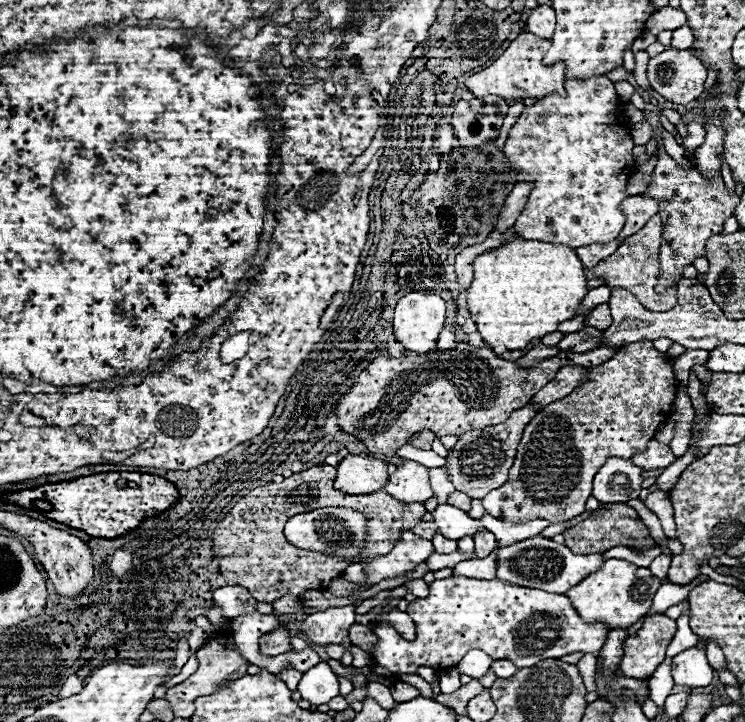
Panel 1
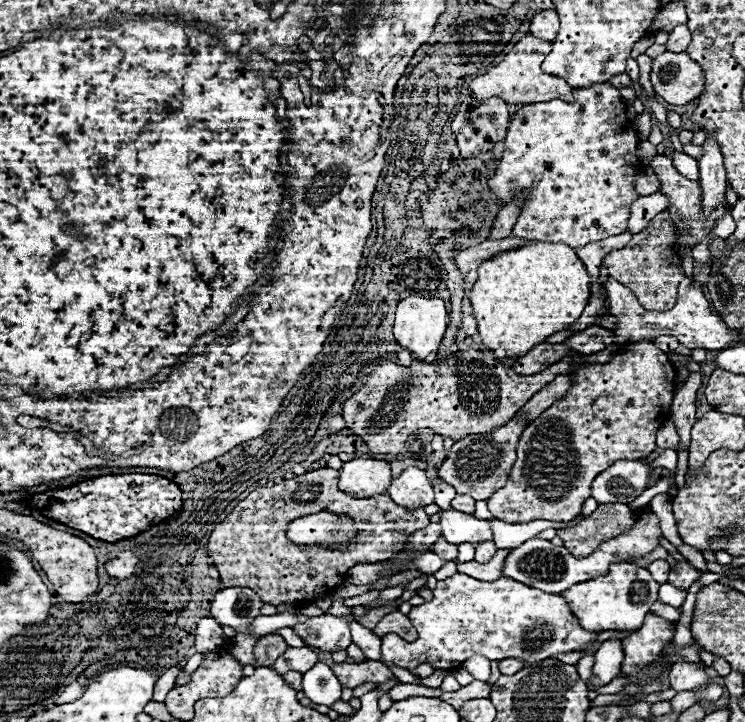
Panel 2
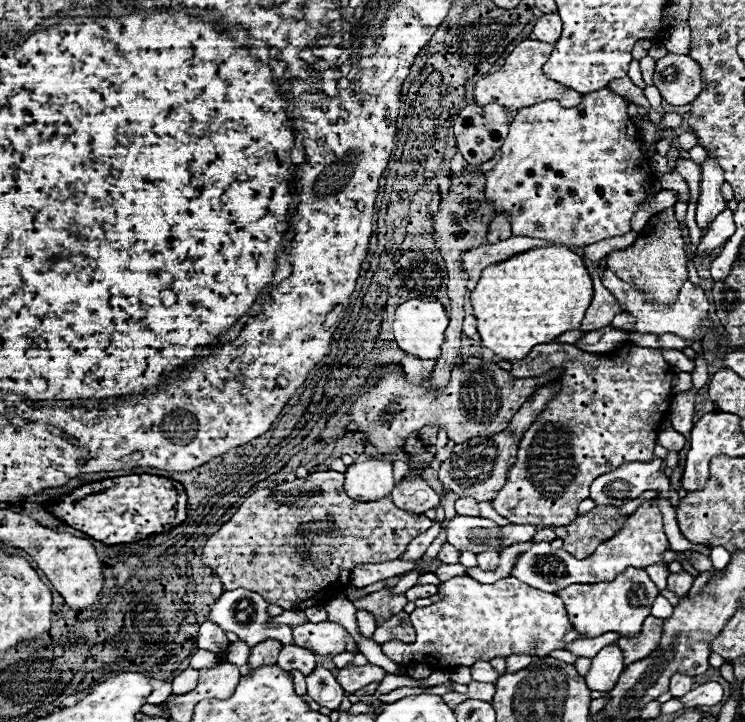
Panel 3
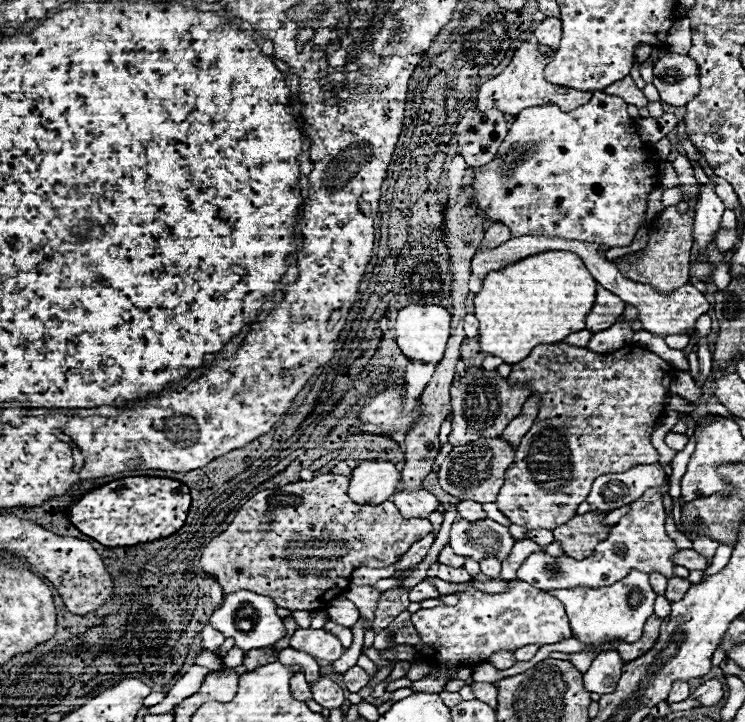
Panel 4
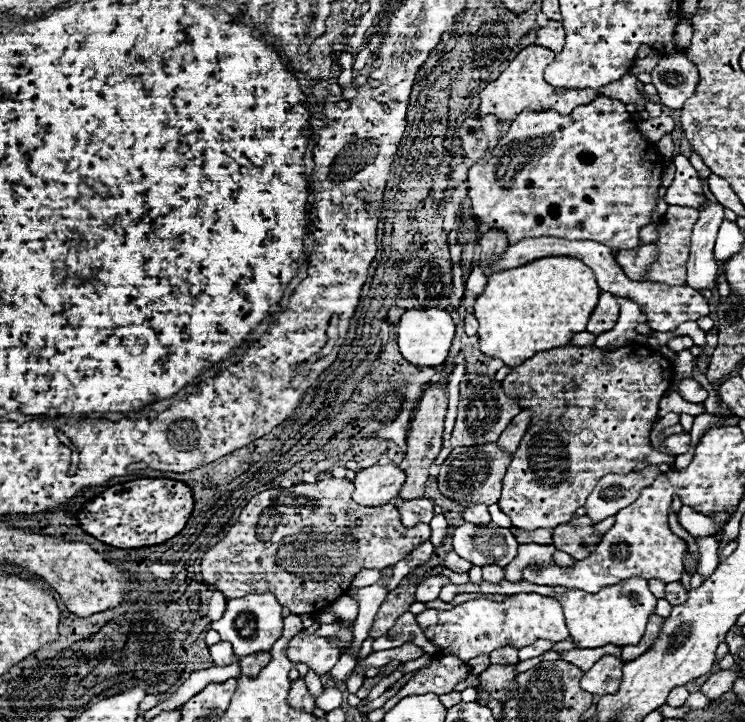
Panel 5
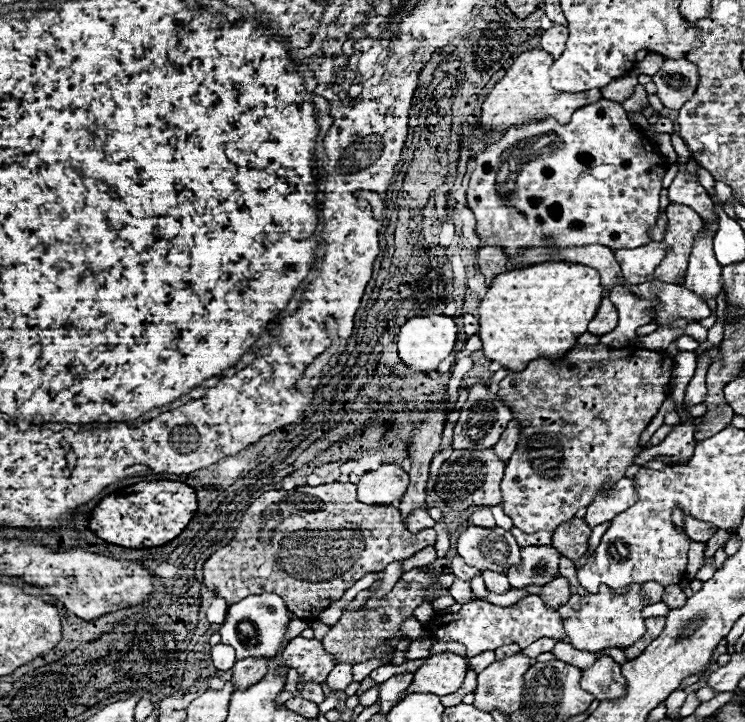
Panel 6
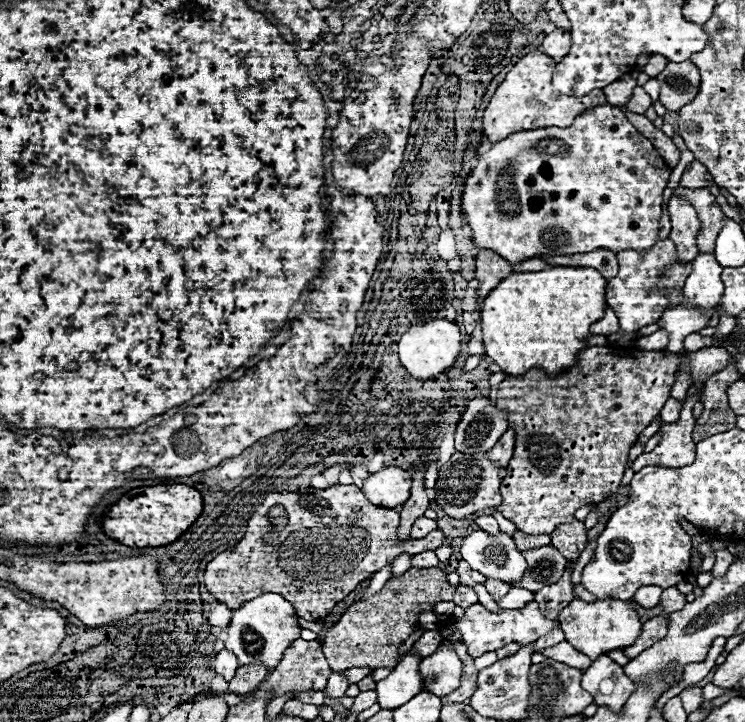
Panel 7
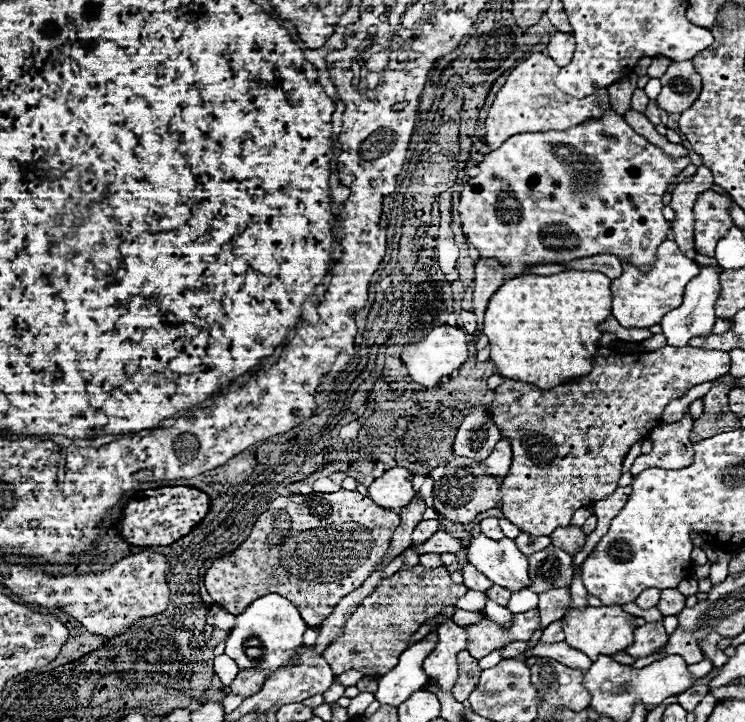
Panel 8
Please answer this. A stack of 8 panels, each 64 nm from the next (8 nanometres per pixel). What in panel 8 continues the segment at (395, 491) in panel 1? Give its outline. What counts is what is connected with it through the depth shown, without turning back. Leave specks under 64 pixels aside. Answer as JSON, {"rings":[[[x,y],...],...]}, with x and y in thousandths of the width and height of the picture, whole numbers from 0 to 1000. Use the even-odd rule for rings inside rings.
{"rings":[[[566,720],[553,737],[553,751],[556,753],[569,753],[580,742],[580,737],[585,737],[588,731],[591,731],[588,720]]]}

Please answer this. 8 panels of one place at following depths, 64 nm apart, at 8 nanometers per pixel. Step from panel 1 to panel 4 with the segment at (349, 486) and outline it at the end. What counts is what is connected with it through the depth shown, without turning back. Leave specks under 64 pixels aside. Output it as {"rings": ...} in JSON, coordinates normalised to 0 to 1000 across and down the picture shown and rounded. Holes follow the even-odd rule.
{"rings":[[[486,640],[472,651],[467,687],[478,698],[513,698],[534,681],[537,665],[540,657],[526,640]]]}

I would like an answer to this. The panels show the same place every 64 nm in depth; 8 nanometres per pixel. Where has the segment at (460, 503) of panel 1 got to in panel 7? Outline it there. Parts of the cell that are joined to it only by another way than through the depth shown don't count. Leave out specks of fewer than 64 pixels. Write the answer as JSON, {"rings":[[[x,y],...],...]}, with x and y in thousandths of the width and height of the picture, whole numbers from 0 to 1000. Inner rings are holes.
{"rings":[[[644,715],[644,717],[639,717],[639,726],[642,726],[644,734],[650,734],[650,737],[655,737],[660,742],[666,742],[671,737],[668,734],[668,723],[666,723],[663,715]]]}

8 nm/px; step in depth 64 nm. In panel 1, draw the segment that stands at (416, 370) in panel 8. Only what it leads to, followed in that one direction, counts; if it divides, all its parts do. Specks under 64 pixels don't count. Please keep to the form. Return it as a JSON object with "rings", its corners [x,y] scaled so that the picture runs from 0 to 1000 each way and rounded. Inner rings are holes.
{"rings":[[[550,404],[529,427],[529,465],[545,485],[574,490],[585,485],[596,443],[599,424],[591,410]]]}

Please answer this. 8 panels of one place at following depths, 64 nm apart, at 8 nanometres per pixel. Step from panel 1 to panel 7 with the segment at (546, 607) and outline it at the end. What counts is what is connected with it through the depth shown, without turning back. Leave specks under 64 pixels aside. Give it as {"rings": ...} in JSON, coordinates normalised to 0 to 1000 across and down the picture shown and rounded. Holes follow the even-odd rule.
{"rings":[[[711,834],[701,845],[674,845],[671,850],[655,848],[647,837],[636,837],[636,839],[626,842],[626,853],[615,861],[607,861],[607,867],[620,878],[620,889],[628,895],[628,906],[634,911],[642,911],[642,909],[647,909],[652,903],[663,903],[663,900],[668,900],[685,889],[695,889],[698,895],[714,892],[725,881],[749,870],[749,861],[730,856],[719,834]]]}

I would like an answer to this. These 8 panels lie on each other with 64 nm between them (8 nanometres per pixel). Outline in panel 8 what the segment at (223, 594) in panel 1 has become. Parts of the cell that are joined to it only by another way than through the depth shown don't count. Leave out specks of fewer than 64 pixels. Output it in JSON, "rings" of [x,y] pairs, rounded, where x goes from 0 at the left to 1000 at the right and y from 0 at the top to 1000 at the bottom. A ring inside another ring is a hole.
{"rings":[[[357,823],[341,831],[328,850],[317,853],[317,870],[309,875],[303,886],[303,906],[311,914],[317,914],[322,928],[349,925],[362,928],[360,934],[368,934],[379,922],[392,922],[403,917],[403,909],[397,903],[408,895],[405,881],[411,873],[413,867],[403,853],[397,837],[392,837],[387,828],[376,823]]]}

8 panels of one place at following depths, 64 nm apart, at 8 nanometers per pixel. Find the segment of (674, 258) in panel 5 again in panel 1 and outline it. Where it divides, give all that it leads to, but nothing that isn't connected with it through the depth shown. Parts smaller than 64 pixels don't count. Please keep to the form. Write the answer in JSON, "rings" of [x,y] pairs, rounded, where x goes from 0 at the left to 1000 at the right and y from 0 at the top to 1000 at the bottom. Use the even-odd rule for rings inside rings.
{"rings":[[[878,299],[875,305],[870,305],[870,310],[859,321],[854,321],[843,332],[838,332],[835,341],[821,355],[816,355],[800,371],[795,371],[795,380],[800,385],[811,385],[816,399],[840,399],[848,407],[854,407],[854,413],[862,418],[862,424],[867,429],[881,429],[881,432],[899,429],[907,421],[907,393],[902,393],[899,402],[891,402],[891,404],[878,402],[878,396],[883,393],[883,385],[886,385],[883,352],[886,352],[889,335],[891,335],[889,321],[891,321],[891,310],[889,310],[886,299]]]}

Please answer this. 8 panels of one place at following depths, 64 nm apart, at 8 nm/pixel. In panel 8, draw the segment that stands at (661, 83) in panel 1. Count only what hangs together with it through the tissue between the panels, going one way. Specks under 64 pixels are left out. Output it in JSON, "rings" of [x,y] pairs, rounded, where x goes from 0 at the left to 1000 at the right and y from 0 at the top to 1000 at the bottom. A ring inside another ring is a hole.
{"rings":[[[929,83],[902,86],[889,111],[883,147],[897,158],[915,158],[942,127],[942,108],[932,97]]]}

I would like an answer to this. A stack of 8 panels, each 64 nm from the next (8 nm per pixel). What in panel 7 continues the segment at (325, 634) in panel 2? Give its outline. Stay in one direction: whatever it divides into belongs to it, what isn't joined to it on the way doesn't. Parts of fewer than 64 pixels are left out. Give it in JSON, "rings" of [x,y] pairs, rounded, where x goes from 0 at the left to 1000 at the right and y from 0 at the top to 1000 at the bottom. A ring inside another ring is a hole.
{"rings":[[[397,886],[397,892],[392,892],[381,911],[376,914],[376,922],[370,922],[357,942],[352,945],[349,956],[341,961],[341,967],[354,967],[354,970],[368,970],[373,964],[395,964],[400,958],[413,958],[413,956],[435,956],[440,947],[446,928],[432,906],[432,895],[427,889],[411,889],[411,886]]]}

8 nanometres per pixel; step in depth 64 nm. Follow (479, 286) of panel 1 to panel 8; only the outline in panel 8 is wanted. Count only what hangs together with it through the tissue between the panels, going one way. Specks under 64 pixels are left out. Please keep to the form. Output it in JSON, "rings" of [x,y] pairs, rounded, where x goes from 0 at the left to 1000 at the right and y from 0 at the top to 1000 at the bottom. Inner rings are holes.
{"rings":[[[765,374],[744,382],[701,380],[679,388],[668,404],[658,413],[650,435],[650,463],[658,471],[658,496],[668,510],[668,518],[695,529],[711,529],[722,537],[744,537],[765,526],[776,526],[795,515],[795,501],[803,485],[808,460],[803,452],[821,435],[821,388],[805,377]]]}

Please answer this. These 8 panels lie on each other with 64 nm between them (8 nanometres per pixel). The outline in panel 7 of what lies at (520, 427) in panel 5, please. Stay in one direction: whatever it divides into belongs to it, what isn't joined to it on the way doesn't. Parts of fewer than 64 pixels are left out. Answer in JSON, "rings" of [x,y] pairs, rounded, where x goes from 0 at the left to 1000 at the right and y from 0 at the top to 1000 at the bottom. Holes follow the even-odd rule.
{"rings":[[[682,596],[671,609],[668,615],[660,620],[658,626],[658,637],[666,640],[674,651],[682,645],[685,634],[687,634],[687,623],[690,623],[690,598]]]}

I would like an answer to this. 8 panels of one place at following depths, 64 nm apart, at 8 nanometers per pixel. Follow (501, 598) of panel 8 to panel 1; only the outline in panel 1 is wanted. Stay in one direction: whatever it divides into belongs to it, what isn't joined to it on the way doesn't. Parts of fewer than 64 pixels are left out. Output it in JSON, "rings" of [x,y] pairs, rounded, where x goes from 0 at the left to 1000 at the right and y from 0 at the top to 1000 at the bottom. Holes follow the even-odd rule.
{"rings":[[[660,737],[642,740],[642,742],[636,745],[636,751],[639,751],[639,773],[655,770],[655,767],[666,759],[666,748],[663,748],[663,740],[660,740]]]}

